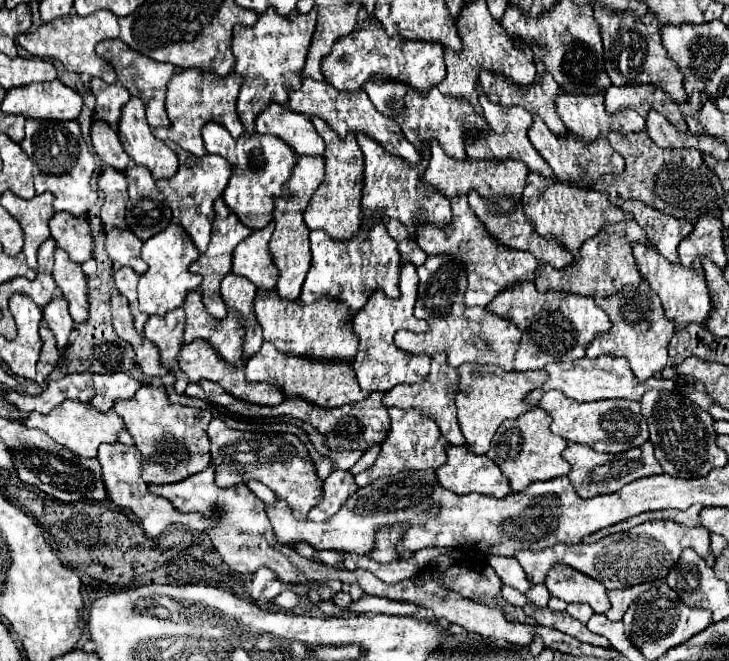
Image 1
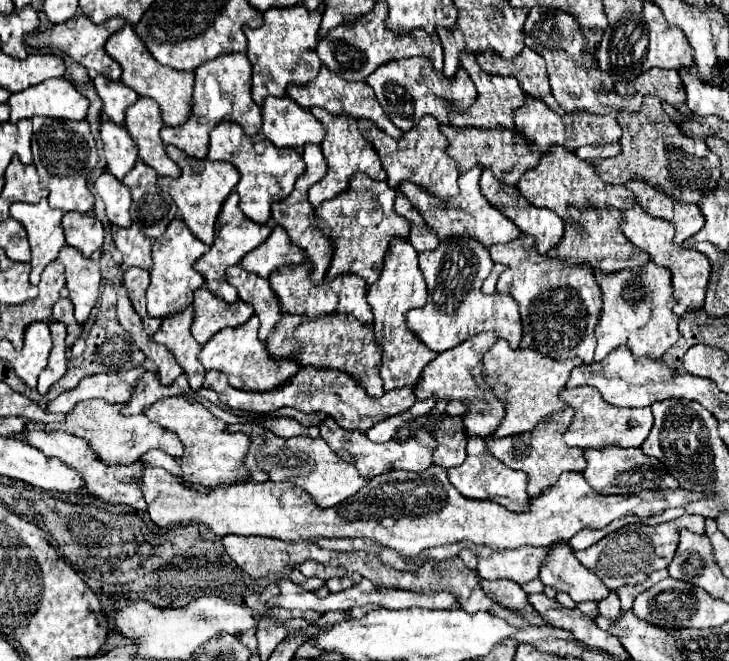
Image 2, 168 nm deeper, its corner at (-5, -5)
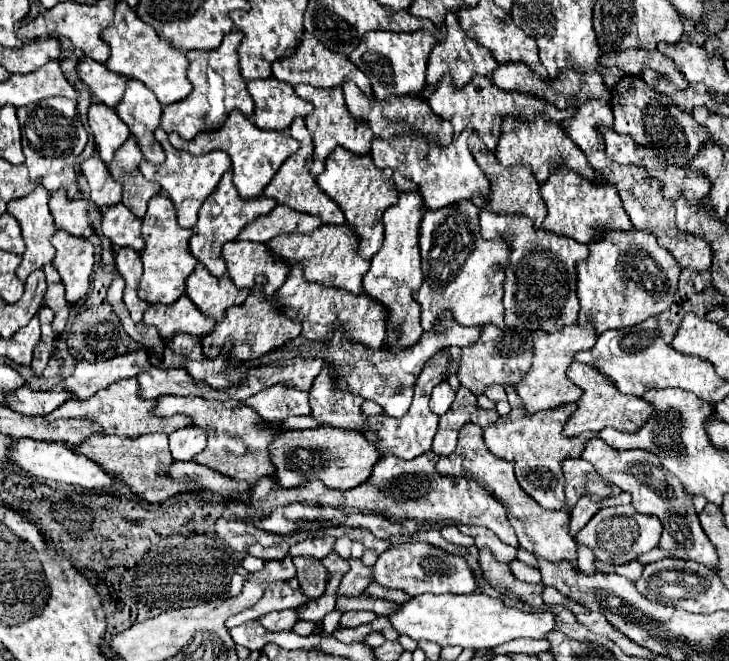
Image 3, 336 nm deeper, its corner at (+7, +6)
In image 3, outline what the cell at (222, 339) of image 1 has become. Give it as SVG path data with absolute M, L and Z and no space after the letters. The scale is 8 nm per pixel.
M196 264L196 270L186 280L186 294L188 298L204 312L204 316L212 316L216 322L224 318L224 310L234 304L242 304L250 290L238 290L228 276L214 278L208 274L204 264Z

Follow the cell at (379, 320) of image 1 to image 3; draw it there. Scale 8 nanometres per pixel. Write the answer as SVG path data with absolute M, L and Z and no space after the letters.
M404 192L400 194L398 204L384 212L384 244L380 252L372 256L370 270L364 274L364 280L362 280L366 296L370 300L380 302L388 312L388 320L386 320L388 334L386 336L398 334L398 340L390 346L390 352L400 352L404 348L410 348L422 336L420 306L414 300L414 294L418 292L422 284L420 250L418 250L418 226L422 220L420 204L422 204L420 194Z

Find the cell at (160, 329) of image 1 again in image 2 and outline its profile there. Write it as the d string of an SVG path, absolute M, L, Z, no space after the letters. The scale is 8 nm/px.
M186 307L184 311L180 311L176 315L164 317L160 329L154 333L154 341L166 345L174 353L178 365L188 375L190 387L194 391L198 391L202 387L206 371L198 359L198 353L202 351L202 347L190 335L192 321L194 321L194 309L192 307Z

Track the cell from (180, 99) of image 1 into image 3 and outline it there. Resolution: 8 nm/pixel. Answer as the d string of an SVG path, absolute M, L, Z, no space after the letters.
M230 32L224 36L222 44L214 50L208 50L208 52L206 50L188 50L186 52L186 58L188 58L186 74L188 74L188 80L192 82L192 92L184 100L162 108L160 128L166 134L176 132L184 140L192 140L200 132L214 130L218 124L222 126L222 122L226 120L226 116L232 110L240 110L244 116L250 116L254 112L254 102L246 90L246 82L242 80L240 68L238 68L236 50L240 46L240 40L242 40L240 32Z

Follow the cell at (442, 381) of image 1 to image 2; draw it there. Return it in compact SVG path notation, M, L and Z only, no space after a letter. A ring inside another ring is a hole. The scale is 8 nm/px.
M488 331L488 333L474 335L466 339L464 343L460 343L458 347L440 353L432 363L428 363L428 367L424 367L422 379L416 385L416 399L424 401L430 395L436 395L438 401L440 399L446 399L446 401L460 399L468 407L468 413L464 417L464 427L468 435L488 437L490 433L494 433L500 421L506 417L506 411L504 411L504 403L496 399L494 391L480 377L482 377L482 357L496 341L498 341L498 335L494 331ZM484 395L488 395L488 399Z

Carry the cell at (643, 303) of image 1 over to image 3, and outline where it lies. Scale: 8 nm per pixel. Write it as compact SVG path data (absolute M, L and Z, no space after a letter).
M608 230L604 234L604 238L590 242L588 248L590 248L588 260L578 264L578 298L580 298L578 322L580 324L588 324L592 320L596 334L602 334L604 330L610 330L610 328L616 328L616 330L630 328L630 326L636 326L636 324L648 320L650 316L662 314L674 302L680 268L678 268L676 260L670 256L670 252L666 248L662 248L656 242L656 236L652 236L650 232Z

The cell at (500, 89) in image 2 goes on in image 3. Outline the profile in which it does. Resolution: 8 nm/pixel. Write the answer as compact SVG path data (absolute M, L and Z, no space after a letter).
M448 12L448 16L446 16L446 40L436 44L436 48L432 50L432 56L430 56L430 62L428 62L428 72L426 72L426 84L438 86L438 82L444 78L444 74L450 74L454 88L460 90L468 82L472 82L474 76L492 76L492 72L496 68L498 68L498 62L490 56L490 52L486 48L478 46L474 40L470 40L462 32L456 14Z

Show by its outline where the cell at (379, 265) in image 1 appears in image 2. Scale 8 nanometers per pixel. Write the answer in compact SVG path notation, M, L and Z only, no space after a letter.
M354 175L348 191L324 201L318 209L318 227L330 237L334 245L334 259L326 279L334 279L342 273L356 273L366 279L368 287L380 277L384 255L392 237L408 237L410 223L394 211L396 191L386 181L374 181L368 175Z

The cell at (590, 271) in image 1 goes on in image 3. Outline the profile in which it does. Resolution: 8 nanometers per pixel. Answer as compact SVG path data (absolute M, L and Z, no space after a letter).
M568 168L552 172L552 176L542 184L540 194L548 206L548 216L544 218L542 228L546 232L574 238L576 242L588 244L604 236L608 228L630 232L634 226L628 220L628 214L622 208L622 200L616 194L616 188L610 184L596 184L586 178L580 178Z

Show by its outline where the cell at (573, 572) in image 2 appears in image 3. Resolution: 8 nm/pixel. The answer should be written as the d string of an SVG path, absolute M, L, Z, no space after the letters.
M464 424L458 434L458 446L450 456L442 456L436 464L436 472L442 476L456 476L456 478L470 478L484 486L504 508L508 520L518 536L520 548L534 554L536 558L544 558L548 562L562 562L568 560L576 570L576 542L568 534L568 520L570 516L564 510L544 510L540 508L518 484L514 476L514 464L492 456L482 440L482 428L478 424Z

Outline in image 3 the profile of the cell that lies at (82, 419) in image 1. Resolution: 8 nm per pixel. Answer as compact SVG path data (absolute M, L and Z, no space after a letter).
M136 378L130 380L120 380L100 392L96 392L96 396L90 396L86 400L78 400L72 398L68 402L64 402L58 410L54 410L50 414L48 420L56 420L56 418L82 418L82 420L92 420L96 424L102 426L104 434L114 434L114 436L124 436L124 438L136 438L142 434L152 434L152 432L164 432L164 434L172 434L178 428L190 426L188 416L172 416L172 418L160 418L150 414L150 408L156 404L156 400L142 400L138 398L138 382Z

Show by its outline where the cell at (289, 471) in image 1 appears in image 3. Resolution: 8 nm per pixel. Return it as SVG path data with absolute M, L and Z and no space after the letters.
M320 426L314 430L288 430L282 436L278 436L272 442L272 448L268 448L270 460L276 468L276 476L282 482L282 486L298 486L300 482L306 482L310 478L322 480L328 488L348 490L358 484L362 484L370 472L380 454L376 448L360 436L360 432L350 430L338 430Z

